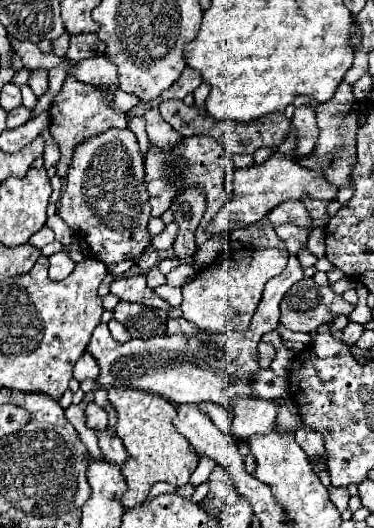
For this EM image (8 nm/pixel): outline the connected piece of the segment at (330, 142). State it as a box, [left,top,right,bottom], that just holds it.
[298,82,358,188]

